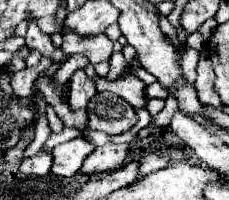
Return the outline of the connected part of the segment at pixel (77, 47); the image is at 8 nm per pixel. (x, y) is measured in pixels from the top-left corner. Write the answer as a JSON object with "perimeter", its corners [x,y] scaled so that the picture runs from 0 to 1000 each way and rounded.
{"perimeter":[[[279,165],[271,175],[271,255],[297,275],[349,265],[376,275],[402,325],[437,305],[472,305],[489,275],[489,205],[463,175],[332,175]]]}

